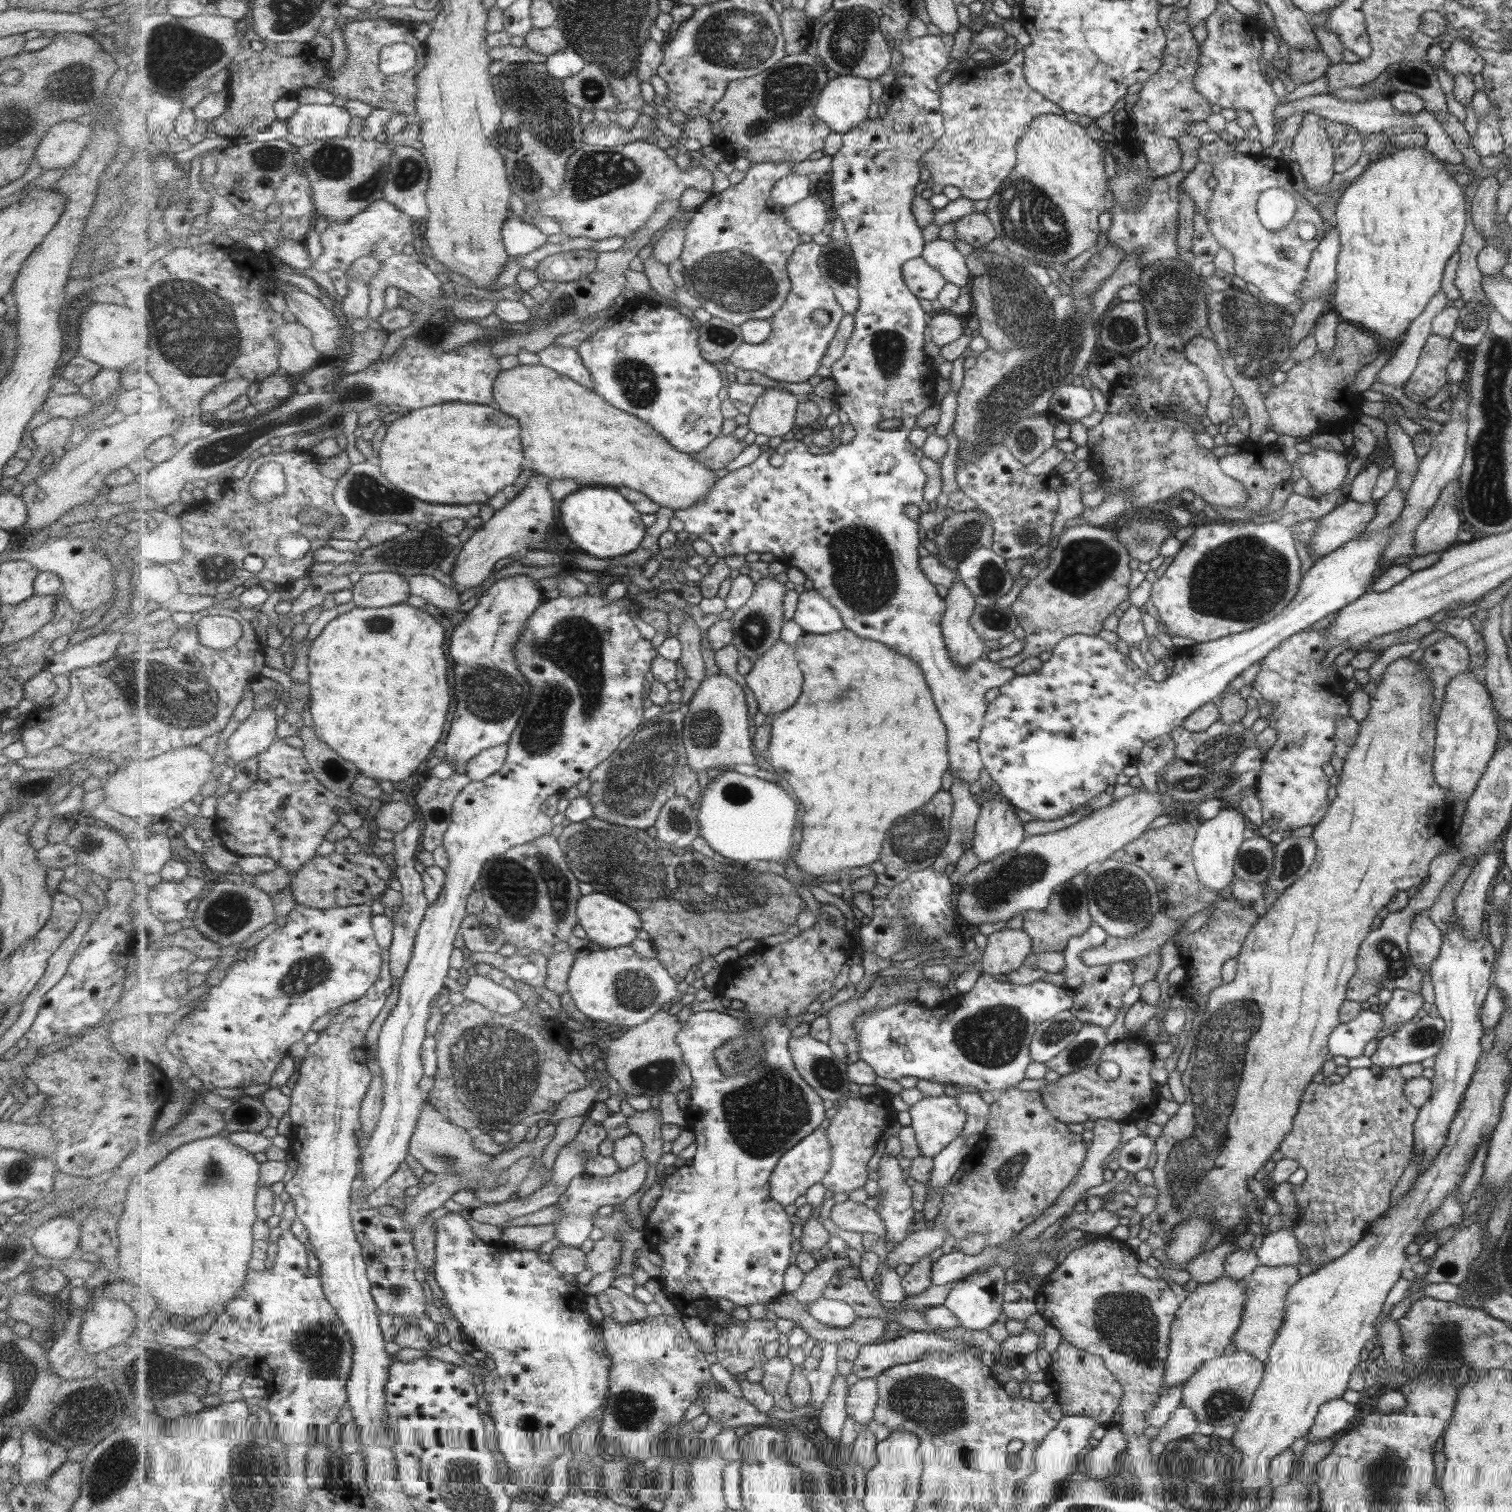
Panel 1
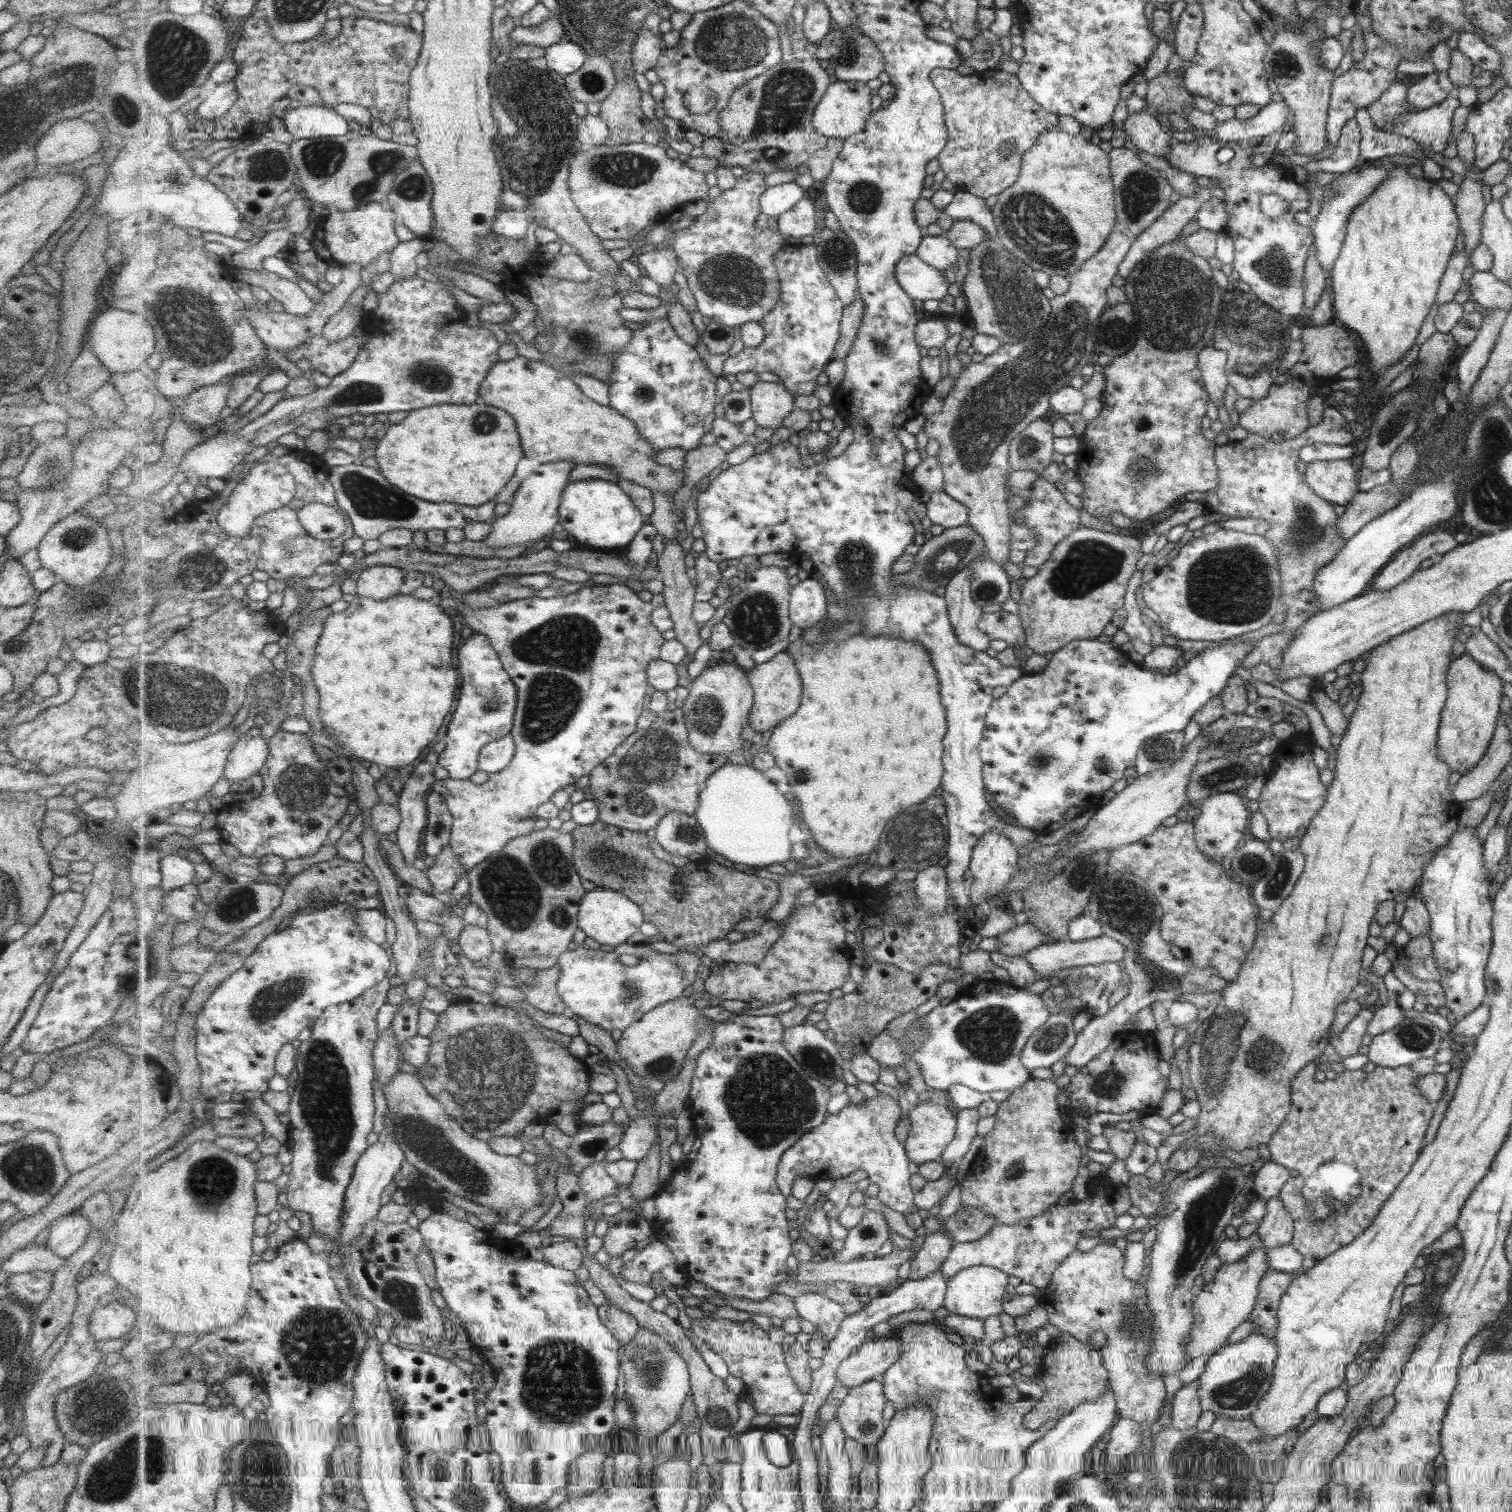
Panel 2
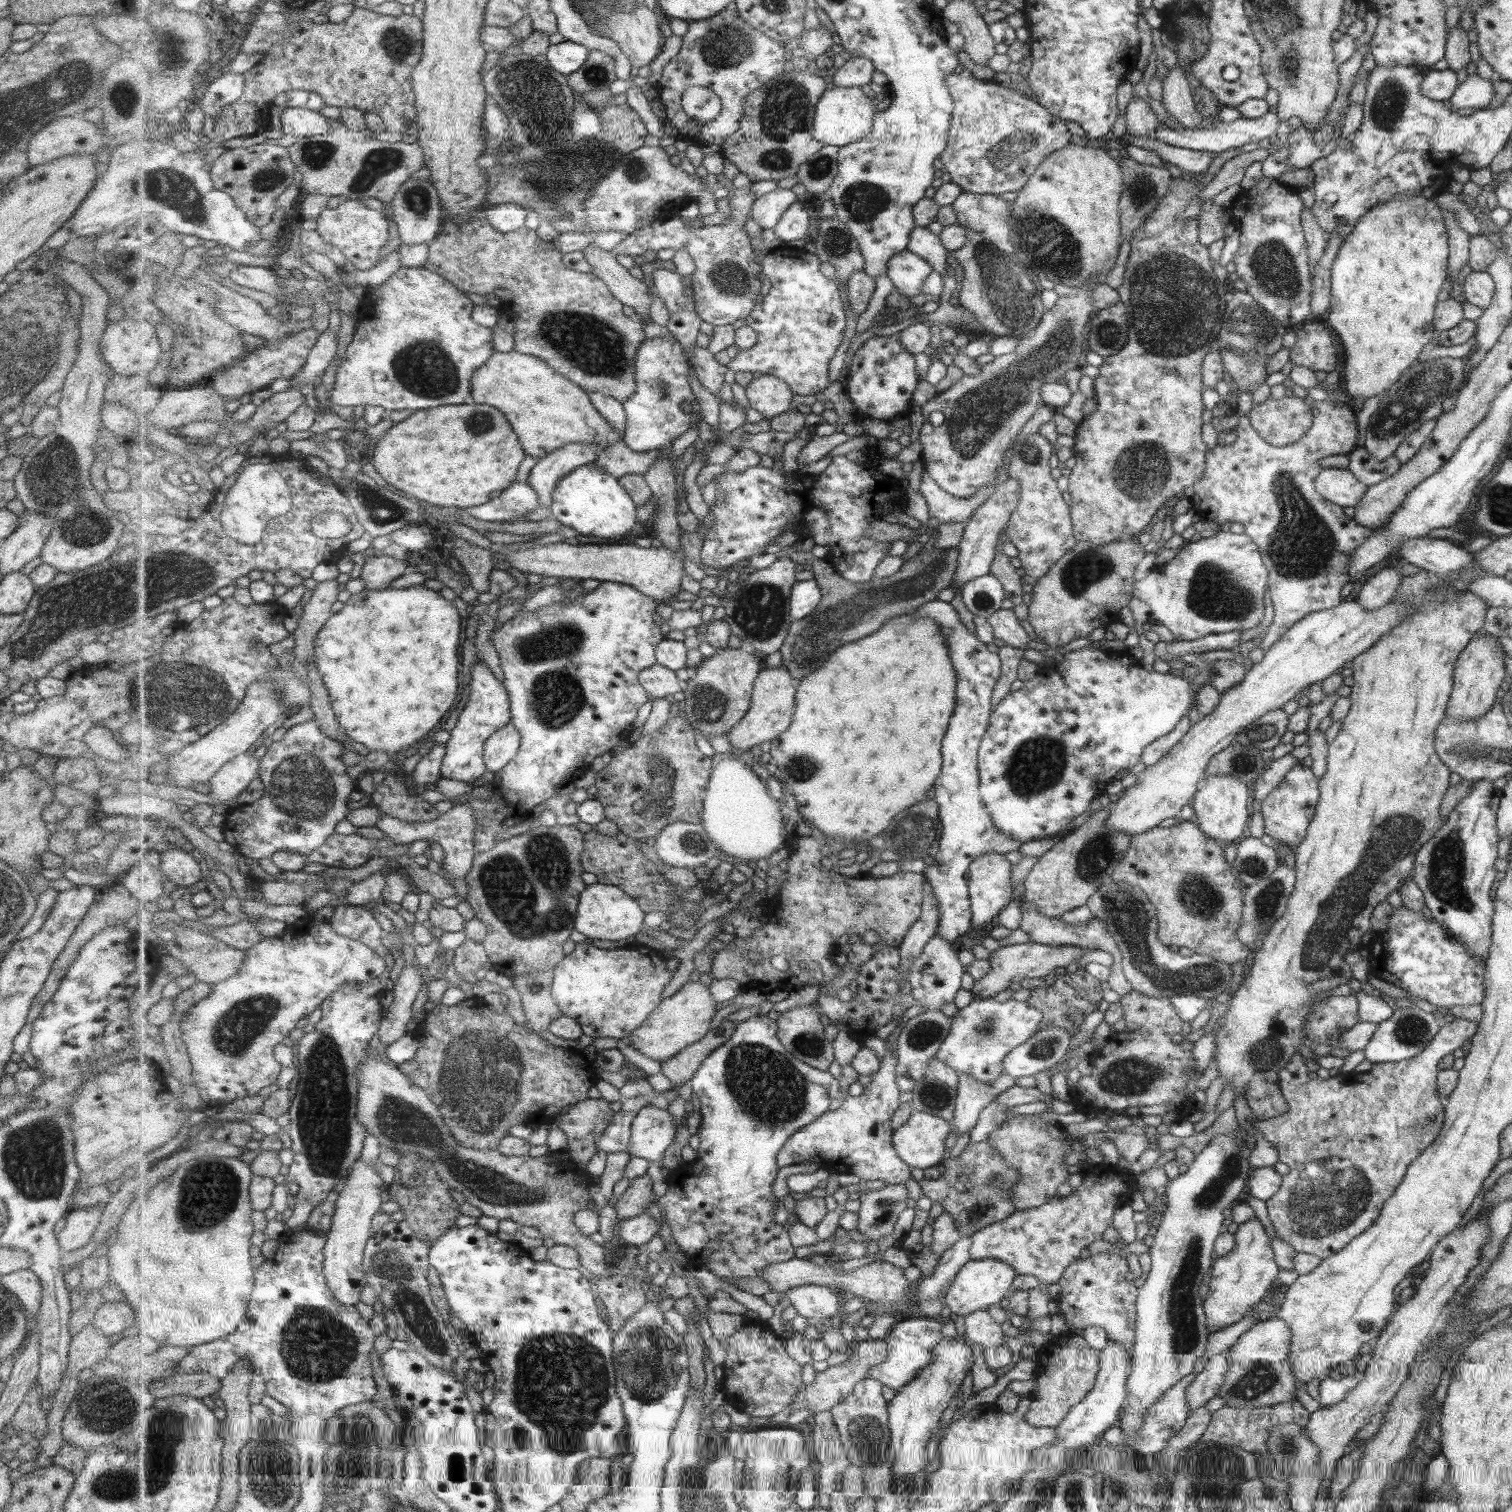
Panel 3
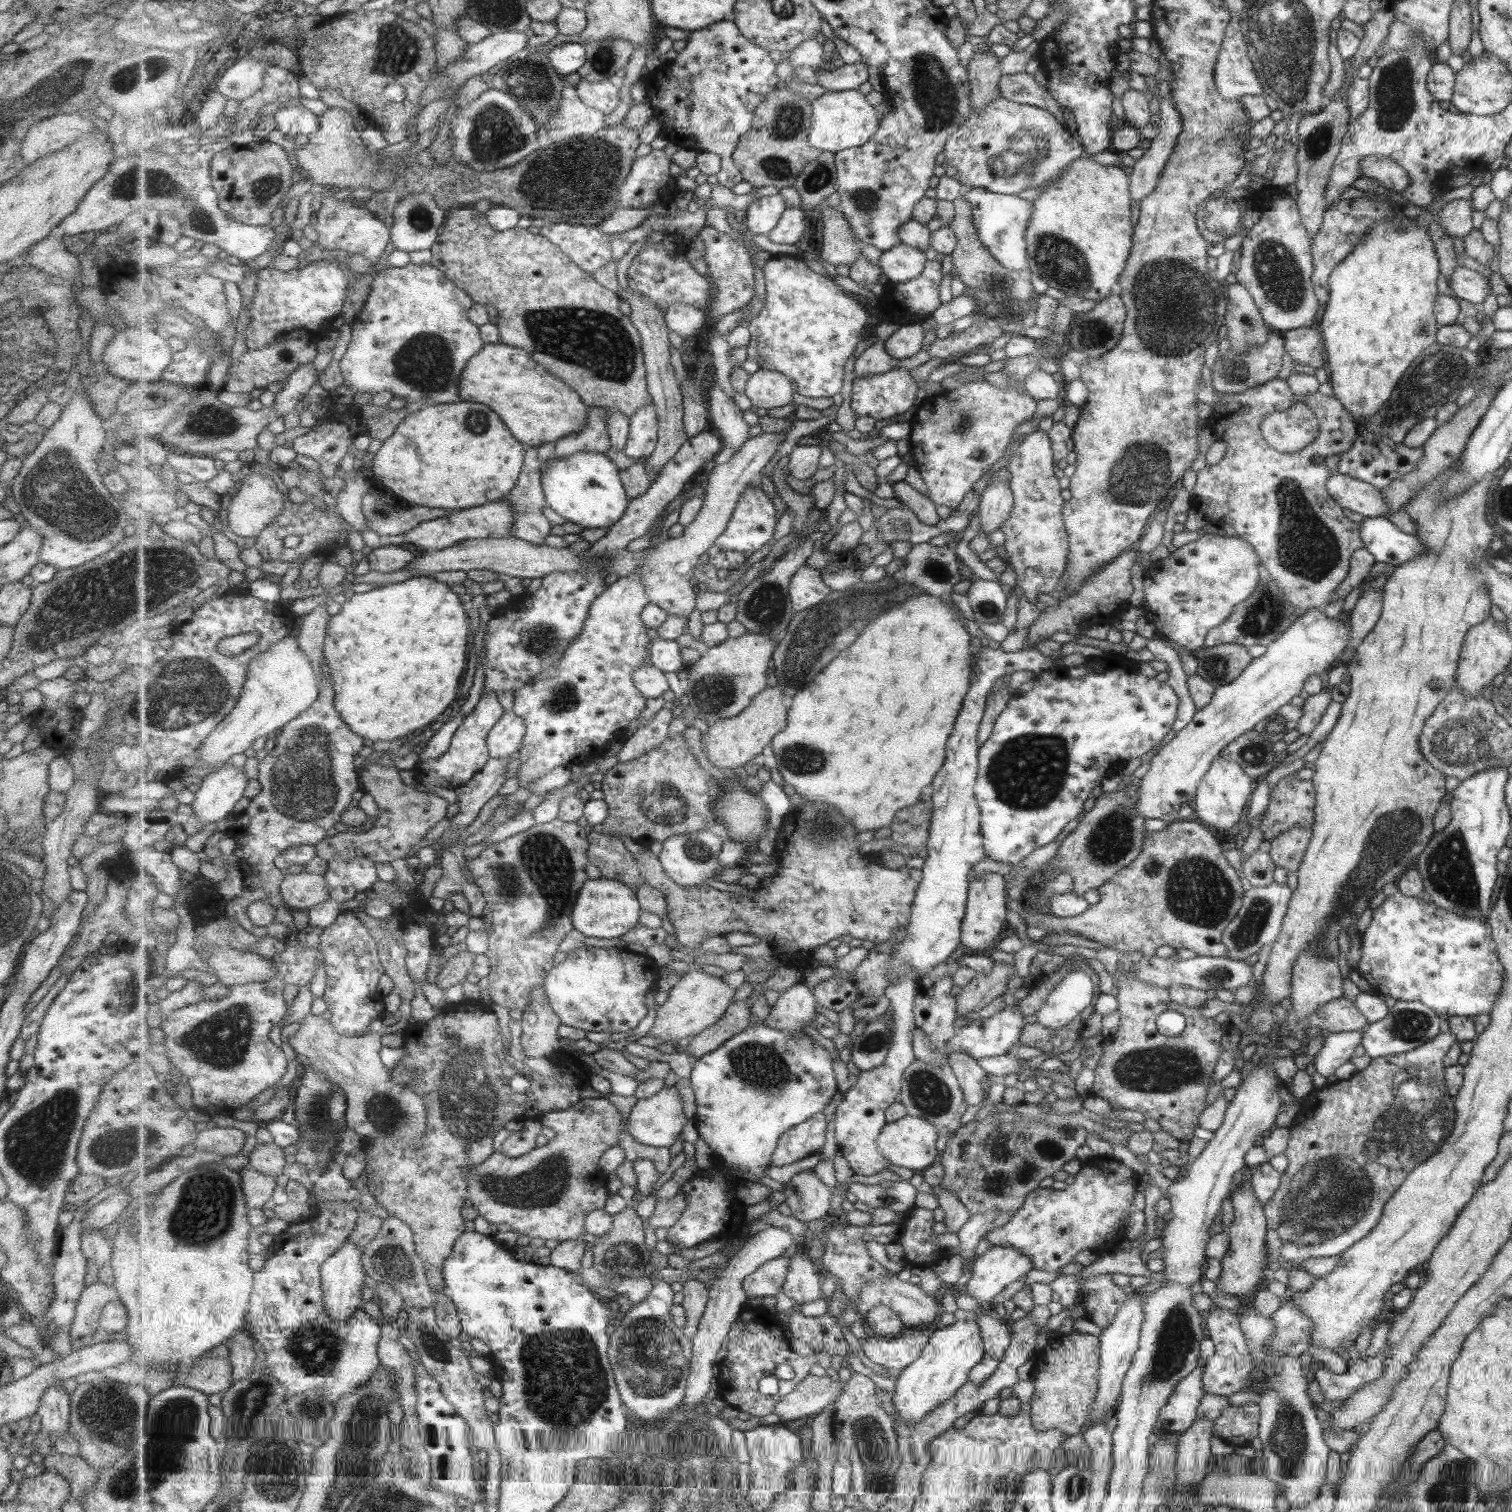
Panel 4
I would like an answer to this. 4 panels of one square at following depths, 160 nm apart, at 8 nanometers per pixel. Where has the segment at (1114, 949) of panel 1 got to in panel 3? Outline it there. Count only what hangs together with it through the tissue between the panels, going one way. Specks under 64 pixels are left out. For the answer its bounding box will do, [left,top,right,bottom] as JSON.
[970,942,1083,1001]

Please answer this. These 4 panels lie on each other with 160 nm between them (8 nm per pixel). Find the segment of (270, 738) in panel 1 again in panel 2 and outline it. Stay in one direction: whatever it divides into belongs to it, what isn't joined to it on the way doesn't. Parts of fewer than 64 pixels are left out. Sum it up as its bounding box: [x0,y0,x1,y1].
[224,734,271,783]

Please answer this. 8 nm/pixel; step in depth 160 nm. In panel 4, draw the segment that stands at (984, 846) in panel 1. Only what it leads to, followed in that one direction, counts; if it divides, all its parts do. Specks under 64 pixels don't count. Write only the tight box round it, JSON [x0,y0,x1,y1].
[961,872,1005,954]

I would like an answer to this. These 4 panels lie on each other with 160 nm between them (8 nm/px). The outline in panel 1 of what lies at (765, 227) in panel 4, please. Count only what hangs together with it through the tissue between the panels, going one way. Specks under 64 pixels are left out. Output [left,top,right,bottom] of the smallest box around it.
[772,174,813,210]

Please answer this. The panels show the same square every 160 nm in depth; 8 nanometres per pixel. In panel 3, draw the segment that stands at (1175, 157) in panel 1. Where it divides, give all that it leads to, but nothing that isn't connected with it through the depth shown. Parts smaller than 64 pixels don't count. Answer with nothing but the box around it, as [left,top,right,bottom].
[1125,96,1157,137]

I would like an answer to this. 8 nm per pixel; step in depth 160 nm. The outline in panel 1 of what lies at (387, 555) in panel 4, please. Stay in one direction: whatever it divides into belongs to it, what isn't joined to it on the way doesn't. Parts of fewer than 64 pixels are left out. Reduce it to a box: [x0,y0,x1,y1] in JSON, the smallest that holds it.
[353,572,410,608]

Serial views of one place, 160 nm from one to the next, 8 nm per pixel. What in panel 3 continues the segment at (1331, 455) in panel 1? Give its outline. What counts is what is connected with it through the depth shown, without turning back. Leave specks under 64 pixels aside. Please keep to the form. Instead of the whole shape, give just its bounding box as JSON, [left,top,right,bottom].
[1315,468,1368,507]

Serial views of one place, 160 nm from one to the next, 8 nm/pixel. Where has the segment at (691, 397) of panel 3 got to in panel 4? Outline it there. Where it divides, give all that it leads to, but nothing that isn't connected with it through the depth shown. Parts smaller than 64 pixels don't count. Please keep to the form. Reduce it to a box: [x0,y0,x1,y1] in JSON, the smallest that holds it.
[624,404,660,461]

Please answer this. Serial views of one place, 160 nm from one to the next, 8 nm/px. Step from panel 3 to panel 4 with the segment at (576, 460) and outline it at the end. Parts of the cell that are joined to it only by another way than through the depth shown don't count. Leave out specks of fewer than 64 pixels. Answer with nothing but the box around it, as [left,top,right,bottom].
[546,407,612,462]

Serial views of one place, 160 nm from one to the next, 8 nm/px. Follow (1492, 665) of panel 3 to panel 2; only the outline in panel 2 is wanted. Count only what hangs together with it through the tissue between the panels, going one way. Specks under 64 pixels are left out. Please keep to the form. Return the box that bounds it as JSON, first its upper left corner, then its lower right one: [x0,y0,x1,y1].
[1437,652,1503,774]

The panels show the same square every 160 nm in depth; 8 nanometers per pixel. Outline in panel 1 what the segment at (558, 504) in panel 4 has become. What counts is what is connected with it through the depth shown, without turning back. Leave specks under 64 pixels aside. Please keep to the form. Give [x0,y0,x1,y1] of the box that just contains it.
[560,486,647,559]

